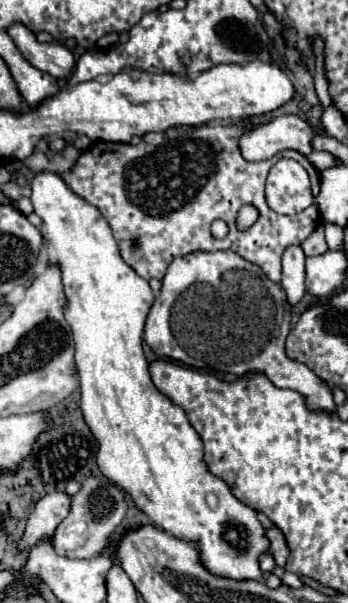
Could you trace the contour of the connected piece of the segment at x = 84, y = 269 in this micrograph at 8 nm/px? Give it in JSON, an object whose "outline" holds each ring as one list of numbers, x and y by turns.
{"outline":[[50,170,38,172,30,182,30,190,34,212,42,218,40,232,44,238,46,260,48,264,58,266,62,274,66,296,64,318,76,344,74,362,82,388,80,408,88,428,100,444,98,468,108,480,124,488,156,526,176,538,196,544,200,558,210,572,216,572,218,576,232,576,234,580,262,580,258,556,268,550,268,540,256,518,256,510,240,504,240,500,228,492,228,486,204,468,204,460,200,456,200,436,196,436,196,430,188,424,184,410,176,408,162,392,158,392,150,378,148,360,142,350,144,322,154,302,148,282,136,276,136,272,122,260,110,224,100,210,76,196,58,174]]}

